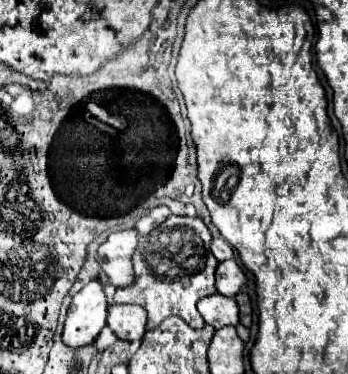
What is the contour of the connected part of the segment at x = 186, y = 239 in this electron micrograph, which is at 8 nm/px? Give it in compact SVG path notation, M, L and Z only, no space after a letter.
M170 215L162 227L154 229L150 235L140 237L138 249L134 253L134 273L136 279L124 289L116 289L114 303L134 303L148 311L148 329L158 327L164 319L178 315L192 329L202 329L204 319L196 309L198 299L216 293L216 267L212 251L212 235L200 217Z

